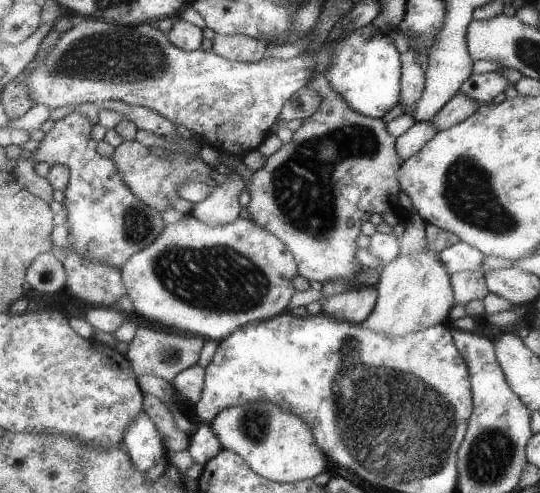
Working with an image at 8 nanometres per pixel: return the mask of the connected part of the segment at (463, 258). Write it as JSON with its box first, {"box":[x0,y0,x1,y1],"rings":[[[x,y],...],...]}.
{"box":[439,240,487,275],"rings":[[[462,240],[439,253],[452,275],[457,272],[478,271],[486,264],[487,254]]]}

